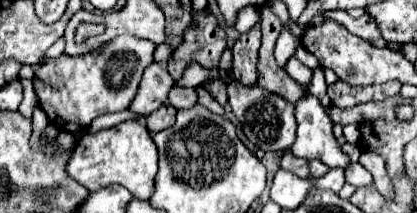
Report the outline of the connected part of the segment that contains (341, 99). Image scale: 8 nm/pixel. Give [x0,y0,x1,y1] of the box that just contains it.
[328,81,400,109]

